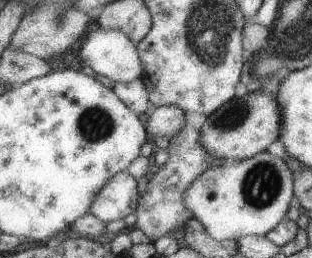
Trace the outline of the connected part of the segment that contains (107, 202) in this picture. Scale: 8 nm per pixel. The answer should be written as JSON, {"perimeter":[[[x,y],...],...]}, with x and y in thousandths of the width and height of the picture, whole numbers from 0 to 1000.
{"perimeter":[[[407,659],[362,678],[304,756],[282,826],[330,864],[356,864],[429,826],[442,791],[439,702]]]}

